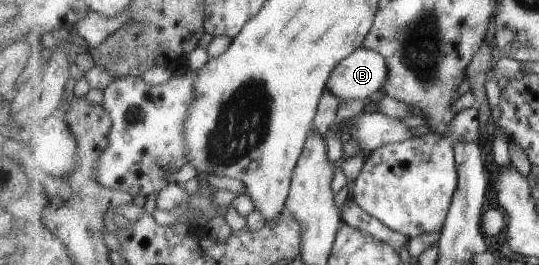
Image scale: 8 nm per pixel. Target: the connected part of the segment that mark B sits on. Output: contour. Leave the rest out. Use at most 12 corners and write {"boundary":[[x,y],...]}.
{"boundary":[[364,45],[339,61],[327,87],[342,99],[372,99],[390,76]]}

